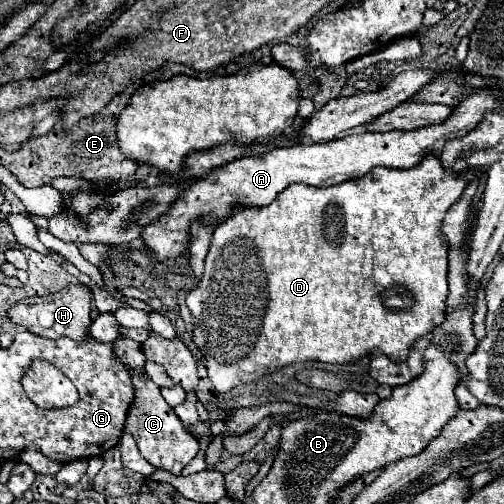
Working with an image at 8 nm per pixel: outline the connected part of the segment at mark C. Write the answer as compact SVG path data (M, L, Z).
M119 336L115 342L113 342L113 348L115 348L115 358L127 366L131 370L131 380L133 380L133 386L135 386L135 400L133 400L133 406L127 414L127 422L125 422L125 432L129 432L137 446L139 446L139 452L141 456L155 468L163 468L163 470L169 470L171 474L179 476L181 470L197 456L199 452L199 442L197 438L191 438L191 434L187 434L183 430L183 424L181 420L177 418L177 414L173 412L173 408L163 400L161 392L159 392L159 386L153 384L153 380L145 374L145 354L141 350L141 344L137 344L135 340L127 338L127 336Z

